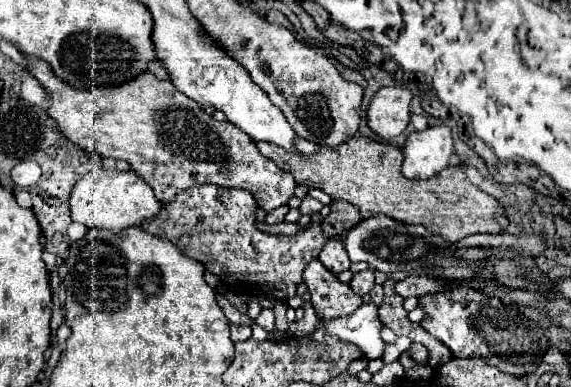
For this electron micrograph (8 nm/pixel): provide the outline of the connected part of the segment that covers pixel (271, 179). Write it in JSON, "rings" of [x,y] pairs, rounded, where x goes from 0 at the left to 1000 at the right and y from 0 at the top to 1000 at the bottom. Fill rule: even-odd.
{"rings":[[[51,150],[47,181],[72,212],[79,238],[89,248],[93,269],[86,279],[86,300],[100,315],[103,336],[135,377],[166,393],[184,408],[201,413],[222,413],[229,424],[229,439],[247,455],[271,496],[275,517],[299,522],[303,506],[313,491],[345,481],[345,475],[384,475],[394,486],[426,486],[436,491],[454,537],[464,548],[475,548],[496,527],[503,527],[517,506],[517,465],[506,444],[496,444],[485,434],[485,424],[450,388],[443,362],[429,351],[422,336],[415,336],[408,320],[380,315],[373,310],[345,264],[331,258],[324,243],[317,243],[296,207],[275,207],[264,186],[254,186],[240,207],[229,207],[226,217],[215,217],[208,227],[170,227],[170,233],[131,233],[107,212],[79,165],[75,155]]]}

